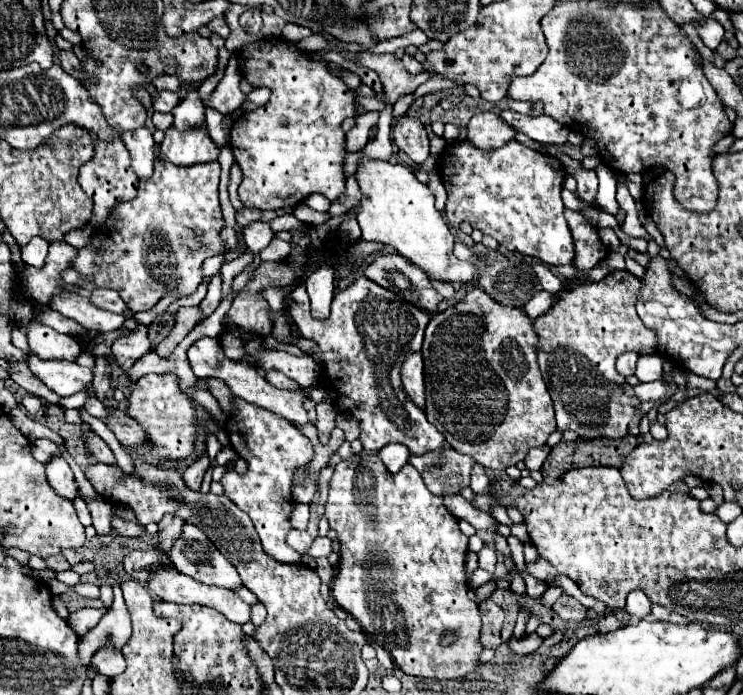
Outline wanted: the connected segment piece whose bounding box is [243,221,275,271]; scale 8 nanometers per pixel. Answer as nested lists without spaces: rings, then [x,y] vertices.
[[[253,221],[243,229],[243,235],[245,235],[247,249],[254,255],[253,262],[245,267],[243,271],[251,271],[262,262],[259,253],[261,249],[265,249],[271,243],[271,239],[275,239],[275,231],[263,221]]]

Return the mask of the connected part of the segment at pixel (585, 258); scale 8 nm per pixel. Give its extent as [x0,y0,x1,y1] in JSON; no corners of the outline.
[565,209,609,271]

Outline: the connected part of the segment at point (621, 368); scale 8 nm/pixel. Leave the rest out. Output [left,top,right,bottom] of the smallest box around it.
[617,353,639,377]

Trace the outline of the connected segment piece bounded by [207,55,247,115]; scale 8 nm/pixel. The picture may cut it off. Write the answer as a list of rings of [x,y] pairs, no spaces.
[[[233,55],[229,59],[227,67],[225,67],[225,73],[223,73],[219,85],[215,87],[213,95],[209,97],[207,105],[215,107],[223,115],[229,115],[235,109],[239,109],[247,99],[239,89],[239,81],[241,81],[241,71],[239,71],[239,65],[237,65],[237,57]]]

